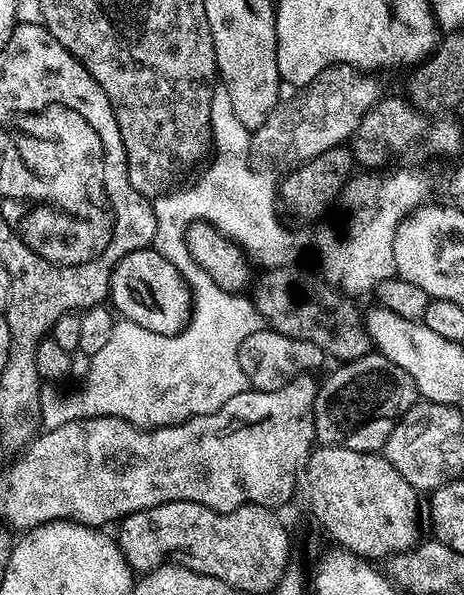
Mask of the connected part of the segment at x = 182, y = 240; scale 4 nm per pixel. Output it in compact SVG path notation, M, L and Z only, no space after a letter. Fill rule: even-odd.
M217 99L210 108L210 122L214 151L211 153L213 156L208 169L193 184L169 190L152 200L152 209L156 215L156 233L151 247L155 248L158 254L162 254L166 262L170 262L180 271L192 292L192 314L188 318L188 325L178 334L167 336L154 334L142 326L121 319L110 334L110 342L106 342L106 346L102 346L102 350L98 350L98 354L94 354L87 361L88 377L84 380L84 393L81 396L76 396L73 400L63 400L62 397L56 396L55 390L52 389L55 387L41 387L40 423L45 429L57 428L71 420L81 420L87 416L117 416L142 429L165 428L171 424L180 424L192 416L210 414L226 402L230 402L234 394L242 394L249 387L246 374L242 374L242 366L238 362L238 350L242 342L250 338L250 334L254 334L262 327L260 311L249 297L247 300L239 291L228 292L227 289L218 286L214 278L206 274L206 270L196 265L188 249L188 226L196 220L214 225L223 236L235 238L240 248L253 261L261 260L264 266L280 266L285 263L283 260L291 258L292 236L280 225L280 220L276 217L277 177L272 177L275 175L271 171L261 170L259 167L252 168L254 160L250 155L252 150L250 130L242 126L242 122L238 122L234 106L230 106L227 99Z

